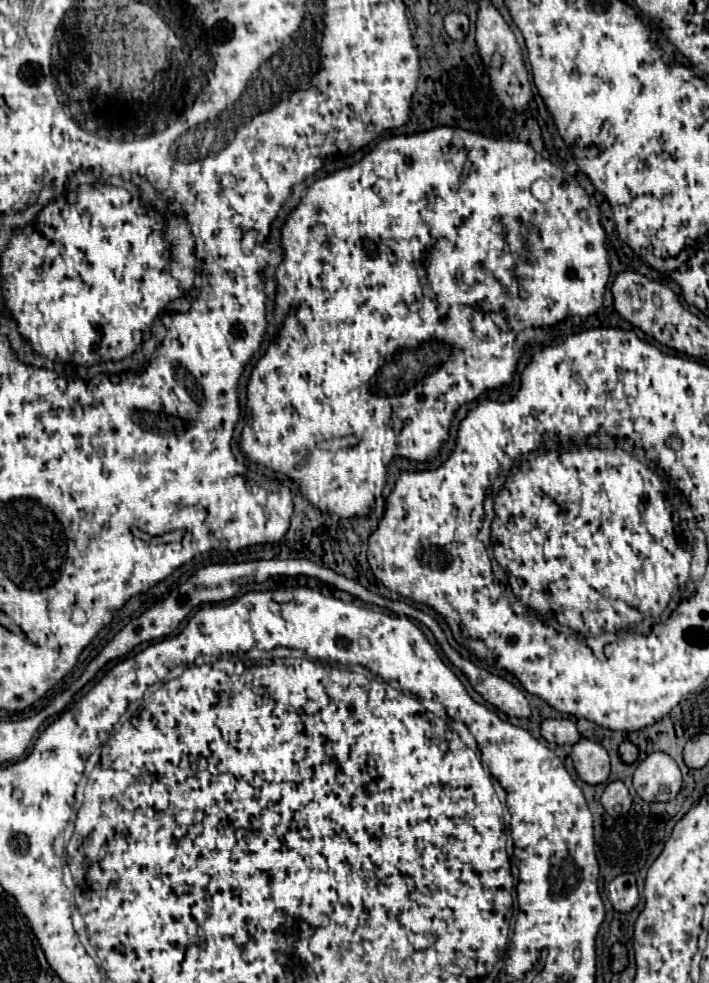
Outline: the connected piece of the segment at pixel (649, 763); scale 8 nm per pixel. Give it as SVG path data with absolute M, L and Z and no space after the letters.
M650 753L634 771L632 785L644 801L670 801L682 787L682 773L666 753Z

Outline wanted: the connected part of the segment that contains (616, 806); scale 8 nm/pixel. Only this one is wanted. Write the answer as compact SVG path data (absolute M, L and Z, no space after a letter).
M622 781L608 783L604 793L602 793L602 805L614 817L620 813L626 813L632 805L632 797L628 793L628 787Z

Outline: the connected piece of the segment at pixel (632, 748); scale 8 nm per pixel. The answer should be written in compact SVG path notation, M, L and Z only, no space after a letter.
M626 739L626 741L620 745L620 757L622 757L624 763L636 761L636 757L638 757L638 747L636 747L632 741Z

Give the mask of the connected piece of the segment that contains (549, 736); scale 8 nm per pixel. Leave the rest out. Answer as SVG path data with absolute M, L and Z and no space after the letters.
M544 719L542 737L556 745L574 745L580 739L576 723L570 719Z

